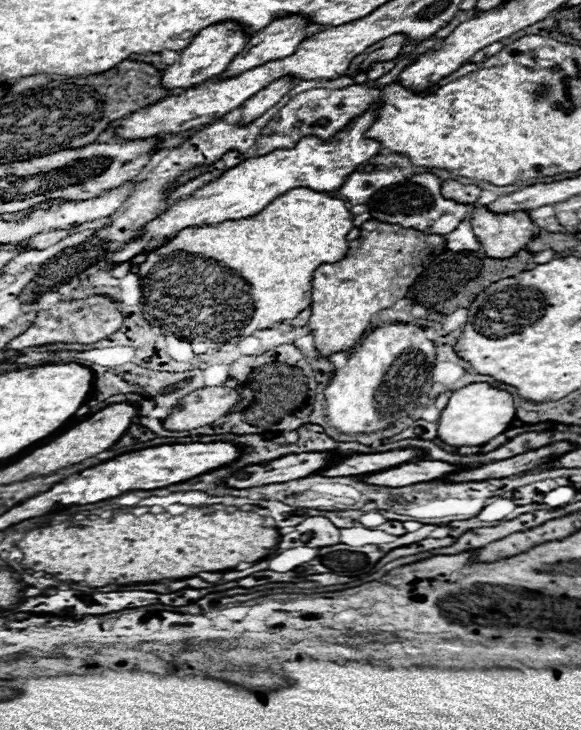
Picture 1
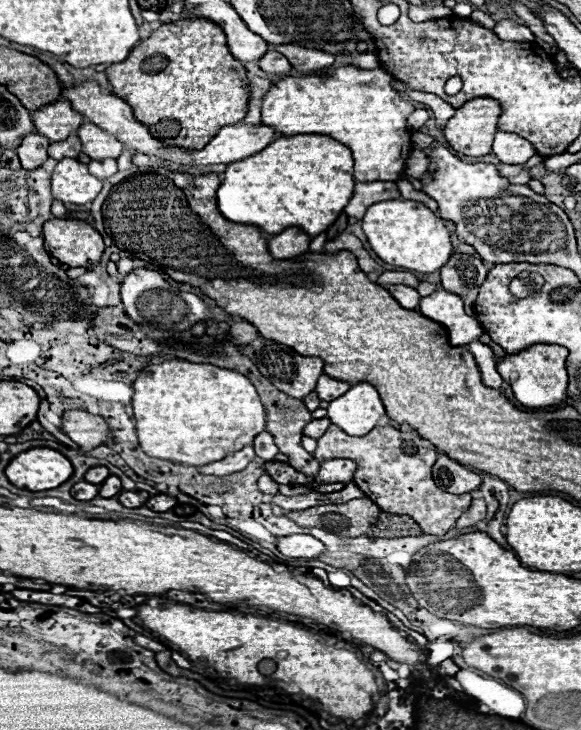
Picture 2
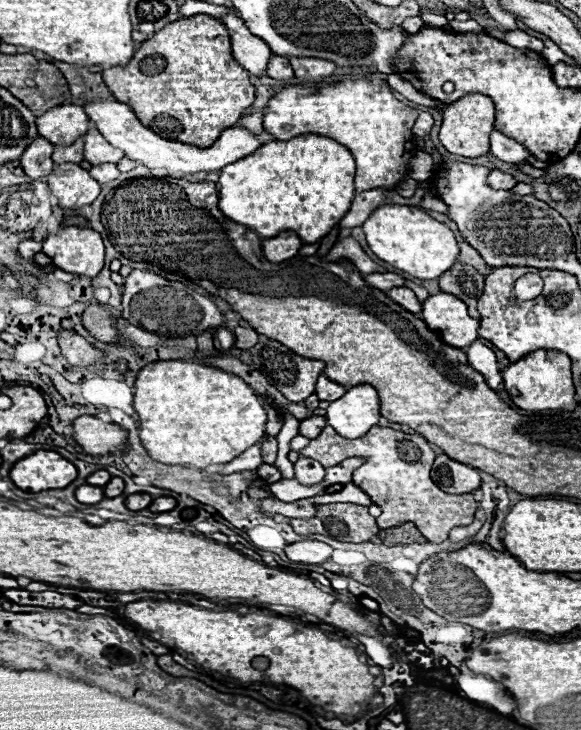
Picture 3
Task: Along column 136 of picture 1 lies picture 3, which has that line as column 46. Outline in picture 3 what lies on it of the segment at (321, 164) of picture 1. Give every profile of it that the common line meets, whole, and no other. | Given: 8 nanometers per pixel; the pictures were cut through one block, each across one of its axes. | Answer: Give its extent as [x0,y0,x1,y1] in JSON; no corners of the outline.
[44,226,104,278]

